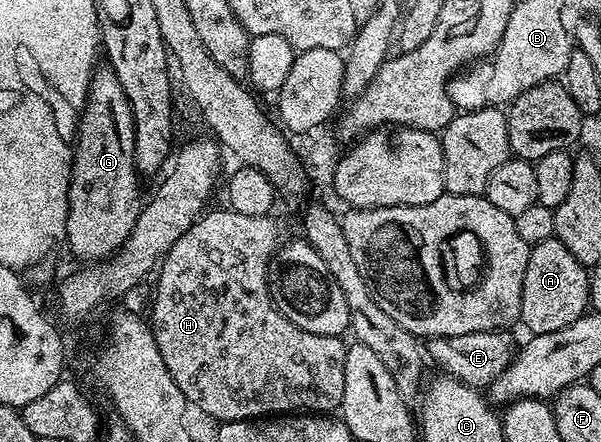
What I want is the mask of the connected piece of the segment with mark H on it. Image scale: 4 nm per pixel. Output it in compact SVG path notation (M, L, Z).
M228 209L222 211L206 210L196 223L171 245L171 249L159 264L156 272L157 292L153 295L153 319L151 326L155 345L159 345L159 353L167 365L167 373L175 377L175 385L185 394L186 404L198 407L205 415L217 419L221 423L234 423L244 419L258 417L277 417L282 413L333 413L338 410L343 401L343 369L345 368L345 353L347 343L344 338L336 335L312 335L299 325L287 321L279 309L275 309L273 298L269 296L269 265L279 246L277 240L277 223L269 215L247 217L244 213L235 213Z

